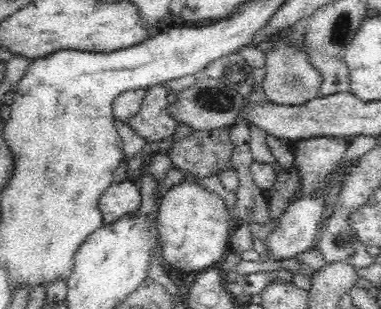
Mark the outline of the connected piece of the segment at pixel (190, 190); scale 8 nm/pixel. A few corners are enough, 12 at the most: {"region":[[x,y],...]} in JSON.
{"region":[[187,178],[156,213],[162,261],[219,266],[235,226],[215,190]]}

